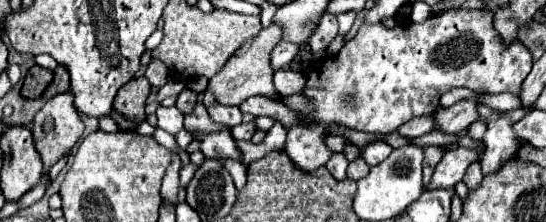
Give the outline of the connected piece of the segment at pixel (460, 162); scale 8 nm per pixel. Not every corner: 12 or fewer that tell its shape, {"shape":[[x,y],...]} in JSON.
{"shape":[[478,151],[444,153],[428,189],[454,189]]}

